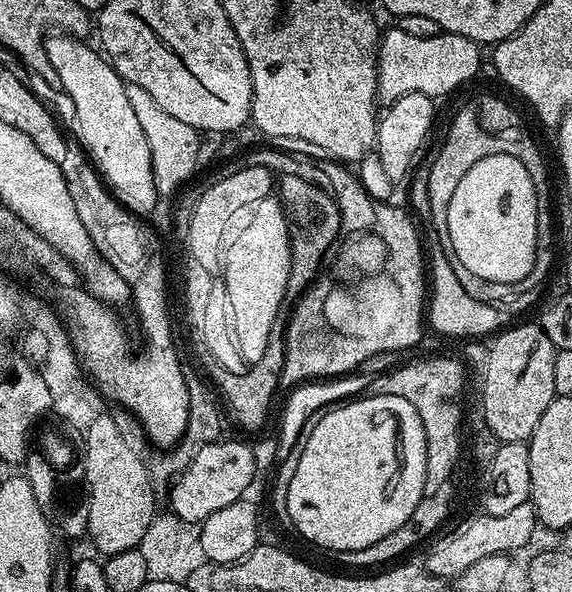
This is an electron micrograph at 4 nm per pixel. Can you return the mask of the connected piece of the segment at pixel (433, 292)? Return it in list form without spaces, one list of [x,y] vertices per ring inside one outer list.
[[[436,240],[428,246],[428,326],[438,334],[447,334],[450,338],[482,338],[485,334],[494,336],[507,325],[508,316],[495,304],[480,303],[460,285],[456,272],[452,272],[452,264],[448,264],[448,256],[444,256],[444,241]]]

